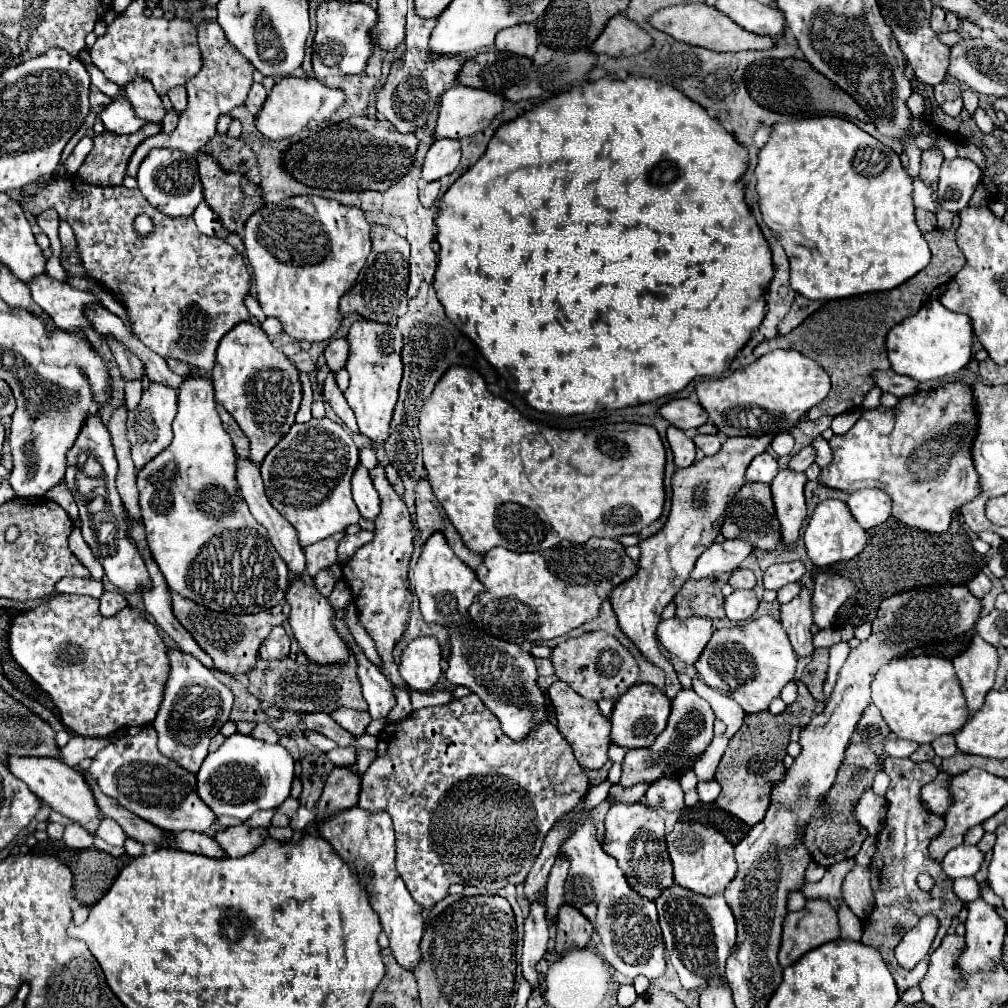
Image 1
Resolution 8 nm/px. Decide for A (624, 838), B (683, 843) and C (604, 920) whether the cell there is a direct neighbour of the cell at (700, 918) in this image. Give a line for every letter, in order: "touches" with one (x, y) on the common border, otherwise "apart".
A: touches (664, 889)
B: touches (695, 891)
C: touches (660, 926)

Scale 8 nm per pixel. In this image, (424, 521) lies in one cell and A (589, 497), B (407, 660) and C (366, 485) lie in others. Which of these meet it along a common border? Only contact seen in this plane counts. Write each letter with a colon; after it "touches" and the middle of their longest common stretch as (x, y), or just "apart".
A: touches (449, 519)
B: apart
C: apart

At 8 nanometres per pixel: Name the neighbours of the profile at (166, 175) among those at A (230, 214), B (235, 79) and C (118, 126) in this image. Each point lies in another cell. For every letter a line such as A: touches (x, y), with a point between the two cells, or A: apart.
A: touches (200, 178)
B: touches (163, 147)
C: apart

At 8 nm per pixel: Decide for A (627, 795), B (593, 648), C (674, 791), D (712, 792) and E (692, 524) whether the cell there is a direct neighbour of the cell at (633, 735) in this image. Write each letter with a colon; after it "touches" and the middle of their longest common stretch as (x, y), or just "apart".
A: apart
B: touches (627, 689)
C: apart
D: apart
E: touches (666, 695)

